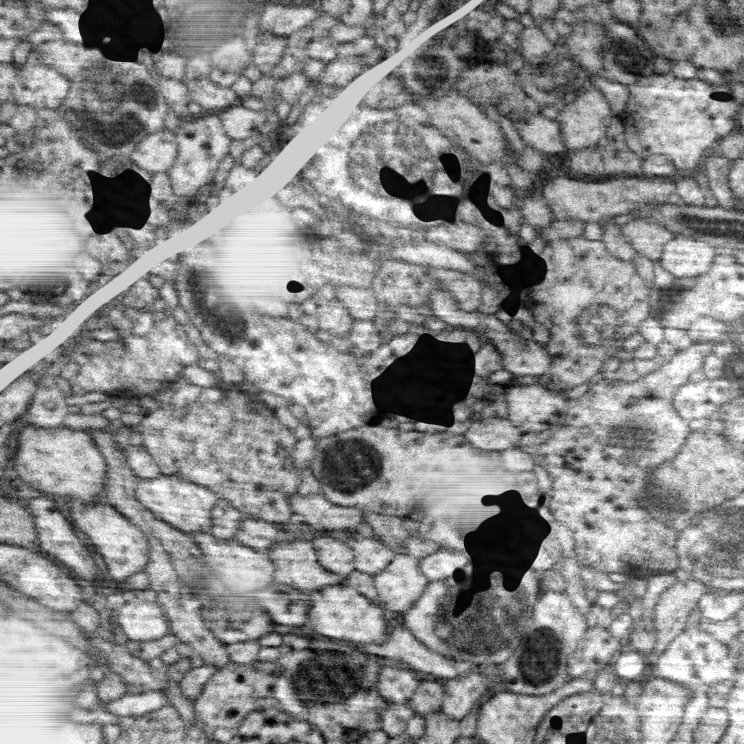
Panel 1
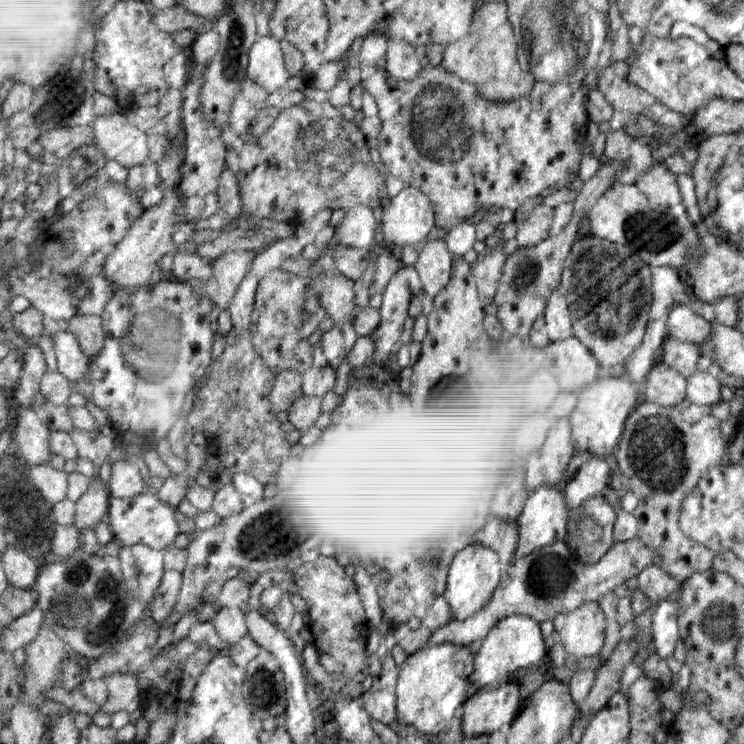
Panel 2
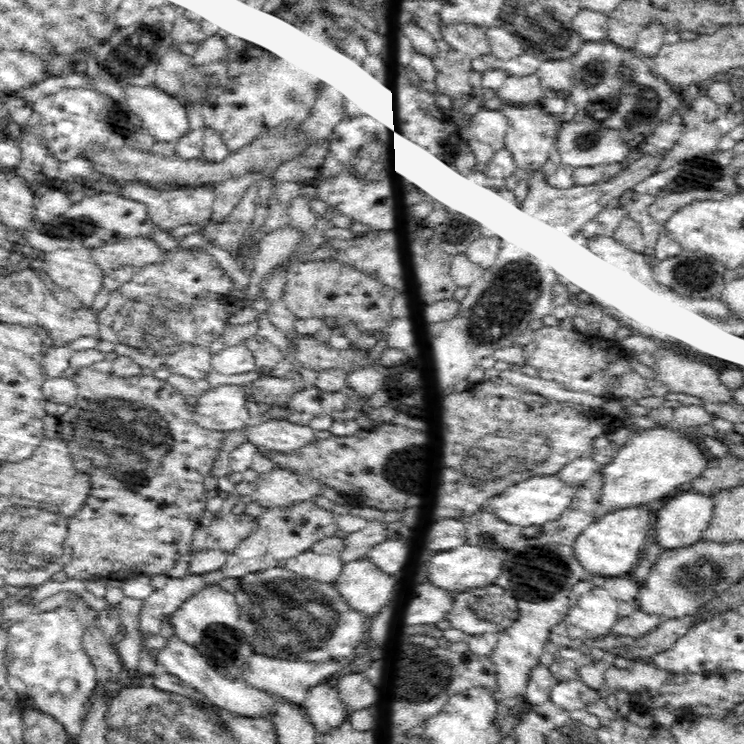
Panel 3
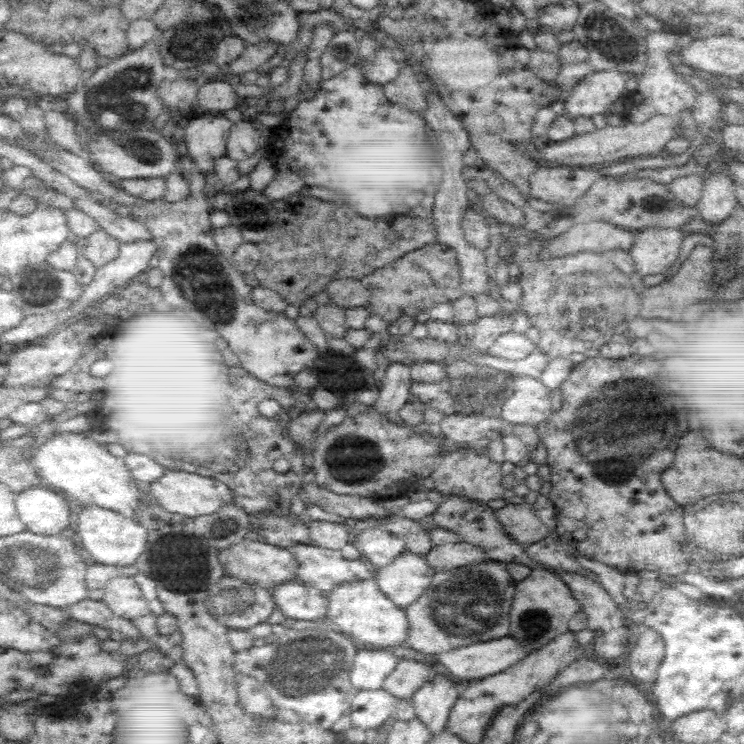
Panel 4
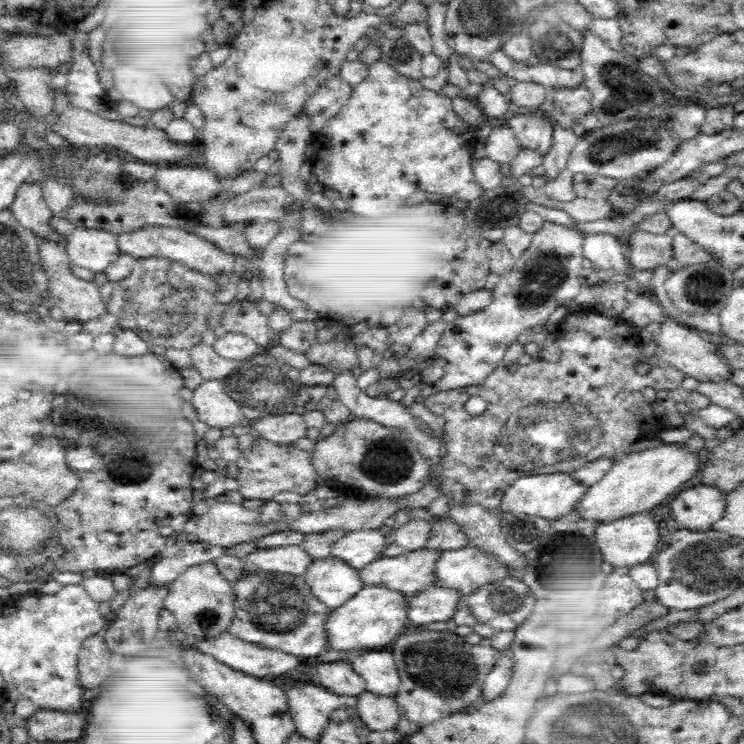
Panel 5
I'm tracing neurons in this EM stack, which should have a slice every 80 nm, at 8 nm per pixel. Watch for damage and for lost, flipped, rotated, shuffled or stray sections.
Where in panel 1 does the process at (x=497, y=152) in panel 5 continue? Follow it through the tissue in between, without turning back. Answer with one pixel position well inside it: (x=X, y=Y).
(x=238, y=123)

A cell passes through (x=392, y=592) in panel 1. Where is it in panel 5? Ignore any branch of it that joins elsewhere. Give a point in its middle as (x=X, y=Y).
(x=335, y=583)

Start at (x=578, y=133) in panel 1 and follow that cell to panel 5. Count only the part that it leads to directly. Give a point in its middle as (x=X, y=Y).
(x=143, y=87)

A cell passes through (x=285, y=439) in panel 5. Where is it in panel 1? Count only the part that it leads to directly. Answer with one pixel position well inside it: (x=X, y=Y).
(x=494, y=434)

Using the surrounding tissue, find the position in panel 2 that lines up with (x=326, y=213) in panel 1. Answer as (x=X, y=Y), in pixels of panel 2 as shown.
(x=198, y=412)

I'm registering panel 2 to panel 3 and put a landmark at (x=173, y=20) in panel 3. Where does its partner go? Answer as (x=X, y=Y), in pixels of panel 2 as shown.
(x=22, y=139)

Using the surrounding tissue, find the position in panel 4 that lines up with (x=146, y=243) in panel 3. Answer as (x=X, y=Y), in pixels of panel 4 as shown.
(x=594, y=222)

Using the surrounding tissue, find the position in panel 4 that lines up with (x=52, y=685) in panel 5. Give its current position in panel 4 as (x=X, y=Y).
(x=691, y=685)

